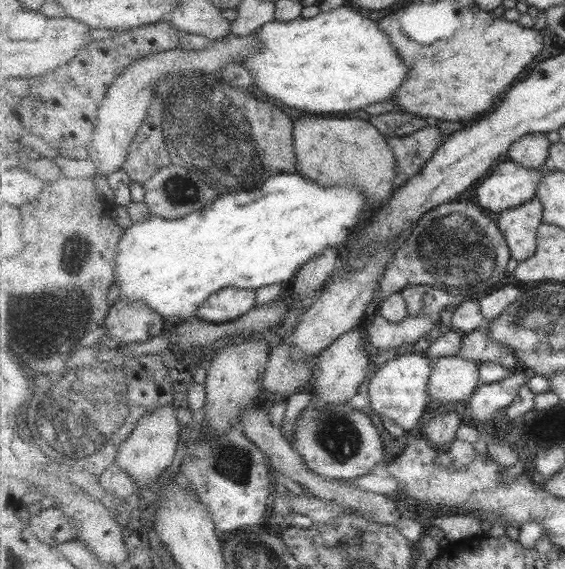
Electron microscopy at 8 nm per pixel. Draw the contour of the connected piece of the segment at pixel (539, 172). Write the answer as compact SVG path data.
M513 160L498 163L490 176L485 178L476 188L476 199L481 207L499 215L502 211L537 199L538 187L546 175L545 167L540 169L527 168Z

